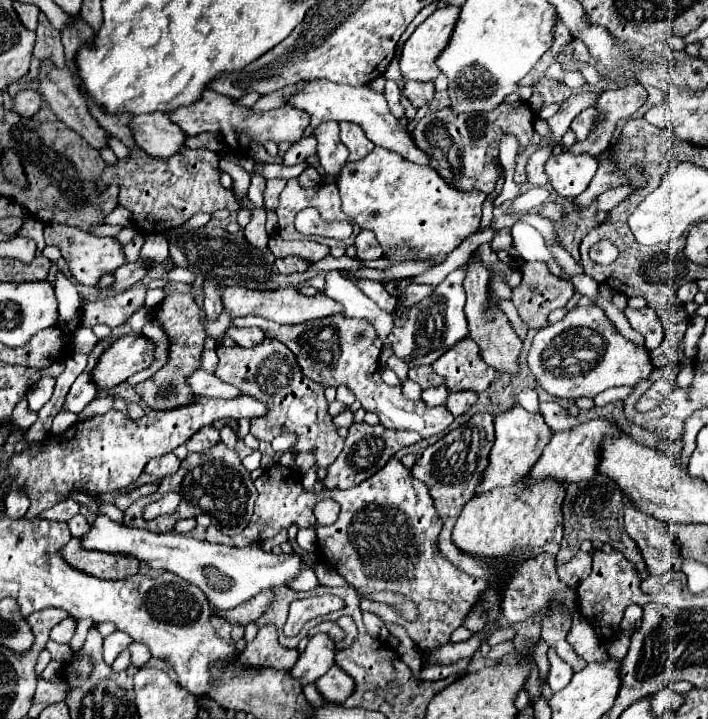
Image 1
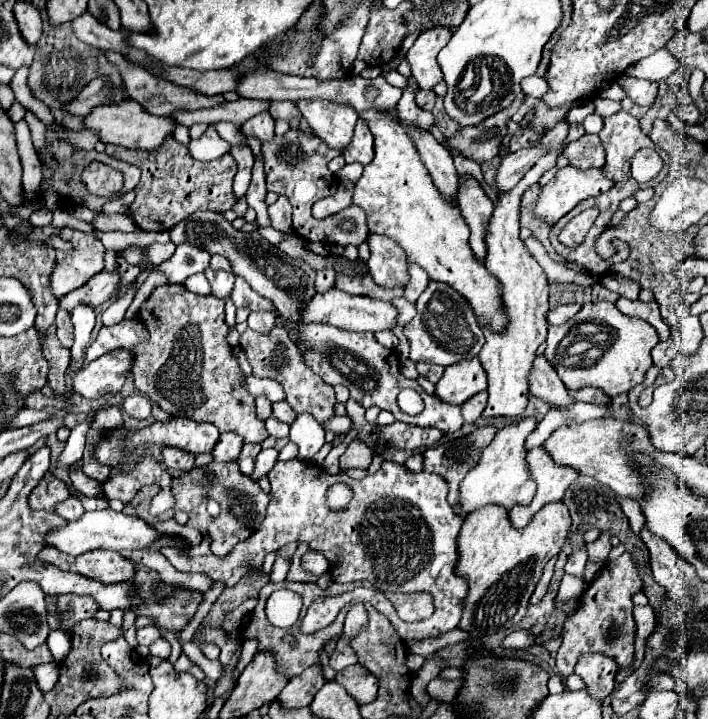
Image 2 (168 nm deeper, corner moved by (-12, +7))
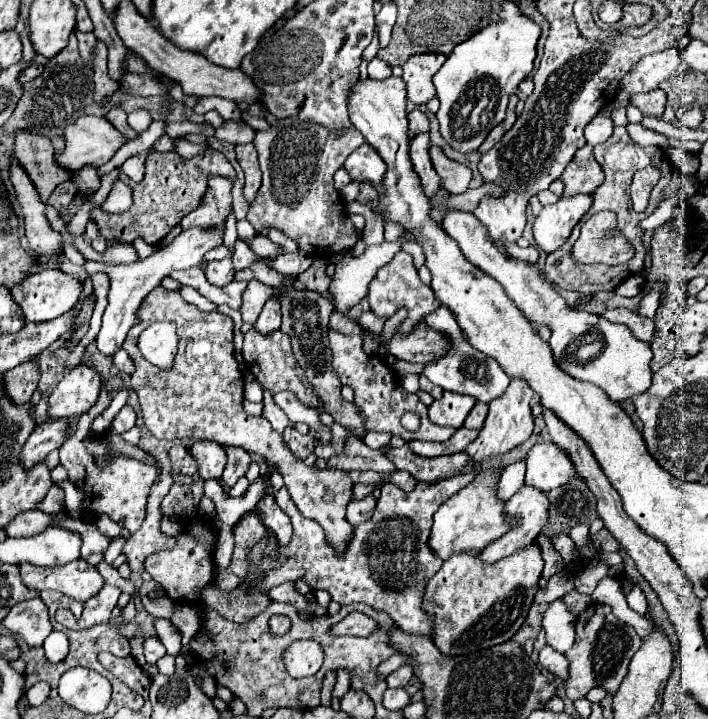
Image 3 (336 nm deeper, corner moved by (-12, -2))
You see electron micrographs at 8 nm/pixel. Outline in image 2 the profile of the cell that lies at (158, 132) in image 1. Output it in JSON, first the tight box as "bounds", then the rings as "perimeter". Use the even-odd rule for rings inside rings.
{"bounds":[84,99,176,149],"perimeter":[[[124,99],[120,103],[106,103],[94,107],[86,117],[84,117],[84,127],[88,131],[94,131],[104,145],[120,145],[126,149],[152,149],[158,147],[166,137],[170,137],[176,129],[174,121],[168,121],[168,117],[156,117],[148,115],[140,103],[132,99]]]}

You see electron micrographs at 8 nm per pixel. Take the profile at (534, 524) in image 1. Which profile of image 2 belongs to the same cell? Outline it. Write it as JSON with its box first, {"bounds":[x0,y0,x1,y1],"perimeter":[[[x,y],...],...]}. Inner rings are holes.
{"bounds":[456,503,570,637],"perimeter":[[[548,503],[524,529],[512,529],[508,511],[500,511],[500,507],[484,507],[484,511],[468,515],[456,539],[456,575],[468,581],[468,595],[462,601],[464,611],[458,629],[466,631],[470,637],[488,637],[498,631],[514,629],[526,615],[530,595],[534,593],[544,565],[562,549],[570,523],[564,503]]]}

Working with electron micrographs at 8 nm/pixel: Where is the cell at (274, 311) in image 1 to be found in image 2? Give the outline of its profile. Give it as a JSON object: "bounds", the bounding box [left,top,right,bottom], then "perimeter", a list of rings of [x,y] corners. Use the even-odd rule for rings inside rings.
{"bounds":[304,289,398,331],"perimeter":[[[330,289],[326,293],[318,293],[308,307],[304,307],[304,323],[330,323],[334,327],[346,331],[384,331],[394,329],[398,325],[398,309],[392,303],[370,299],[370,297],[354,297],[340,289]]]}

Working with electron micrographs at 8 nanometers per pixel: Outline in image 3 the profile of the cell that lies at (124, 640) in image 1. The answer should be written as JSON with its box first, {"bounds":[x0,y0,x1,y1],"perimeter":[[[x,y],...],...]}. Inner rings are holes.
{"bounds":[144,636,166,664],"perimeter":[[[156,636],[144,640],[144,656],[146,656],[148,664],[156,664],[156,660],[162,658],[164,654],[166,654],[166,648],[164,648],[164,644]]]}

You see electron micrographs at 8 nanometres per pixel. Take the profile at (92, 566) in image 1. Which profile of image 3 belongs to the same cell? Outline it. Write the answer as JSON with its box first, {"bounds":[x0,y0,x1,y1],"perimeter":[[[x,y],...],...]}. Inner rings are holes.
{"bounds":[20,560,106,602],"perimeter":[[[74,560],[64,566],[34,566],[22,564],[20,568],[24,584],[36,590],[58,590],[78,602],[86,602],[106,584],[96,566],[90,566],[84,560]]]}

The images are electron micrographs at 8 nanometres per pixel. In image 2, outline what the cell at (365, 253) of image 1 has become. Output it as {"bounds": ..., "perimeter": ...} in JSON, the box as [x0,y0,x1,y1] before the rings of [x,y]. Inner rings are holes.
{"bounds":[368,233,410,289],"perimeter":[[[376,233],[368,237],[368,245],[370,245],[368,271],[374,283],[386,289],[400,285],[406,287],[410,275],[408,275],[408,261],[404,249],[386,235],[376,235]]]}

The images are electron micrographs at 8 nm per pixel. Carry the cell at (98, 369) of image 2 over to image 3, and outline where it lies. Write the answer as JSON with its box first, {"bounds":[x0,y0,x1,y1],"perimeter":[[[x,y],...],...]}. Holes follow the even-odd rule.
{"bounds":[48,364,104,420],"perimeter":[[[84,364],[76,366],[52,390],[48,418],[58,420],[58,418],[80,416],[82,412],[92,408],[92,404],[98,400],[102,384],[104,382],[96,370]]]}

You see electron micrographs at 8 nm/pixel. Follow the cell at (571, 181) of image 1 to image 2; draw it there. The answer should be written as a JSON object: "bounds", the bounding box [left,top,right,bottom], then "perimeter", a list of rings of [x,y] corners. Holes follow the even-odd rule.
{"bounds":[534,165,612,225],"perimeter":[[[572,165],[558,169],[556,177],[542,187],[540,199],[534,207],[534,215],[546,223],[556,225],[570,209],[588,197],[598,197],[612,187],[612,181],[602,175],[600,169],[580,171]]]}

